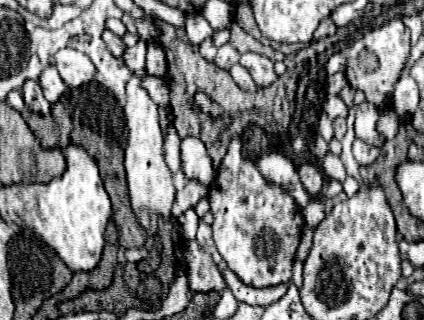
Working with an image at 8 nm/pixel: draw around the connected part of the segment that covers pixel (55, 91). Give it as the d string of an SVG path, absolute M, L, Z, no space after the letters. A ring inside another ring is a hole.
M52 64L42 72L42 76L40 76L40 86L42 86L42 90L44 90L46 100L52 102L52 104L58 102L58 98L68 90L68 86L66 86L64 80L60 78L56 66L52 66Z

